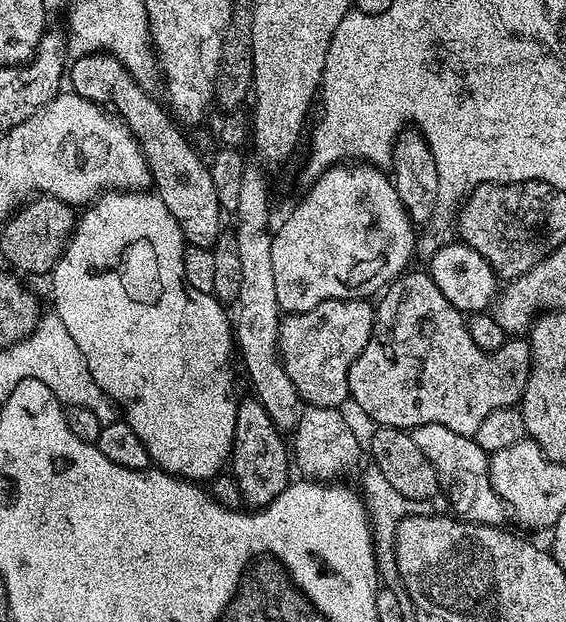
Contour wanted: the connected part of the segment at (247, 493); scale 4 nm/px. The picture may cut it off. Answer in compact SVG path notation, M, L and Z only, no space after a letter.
M248 395L237 404L237 423L233 429L233 443L229 458L229 473L234 477L240 489L242 504L247 507L262 507L289 484L287 476L293 473L293 465L289 460L289 445L283 442L281 431L276 428L273 419L269 419L269 411L259 402L259 398Z

